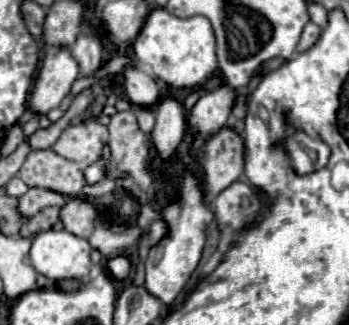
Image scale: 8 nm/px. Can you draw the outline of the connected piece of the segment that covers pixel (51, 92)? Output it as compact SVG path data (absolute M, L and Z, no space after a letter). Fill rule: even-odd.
M54 45L46 49L40 75L30 95L30 109L34 113L46 115L50 109L58 107L68 95L72 83L80 77L80 65L74 59L70 47Z

